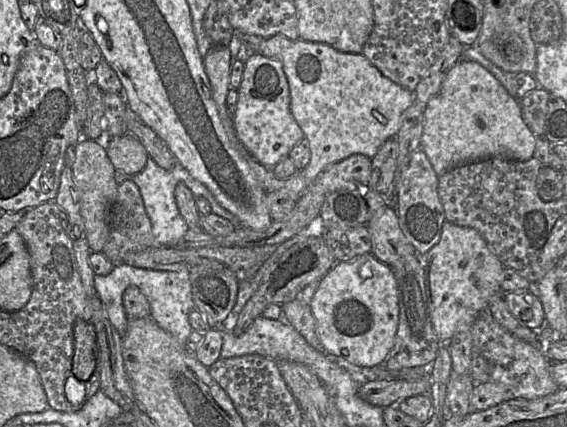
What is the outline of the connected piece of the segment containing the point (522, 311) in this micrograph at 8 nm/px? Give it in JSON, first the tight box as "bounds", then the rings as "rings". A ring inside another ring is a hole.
{"bounds":[503,284,546,331],"rings":[[[536,284],[522,292],[503,292],[503,298],[512,316],[524,327],[538,331],[546,325],[543,305],[536,295]]]}

